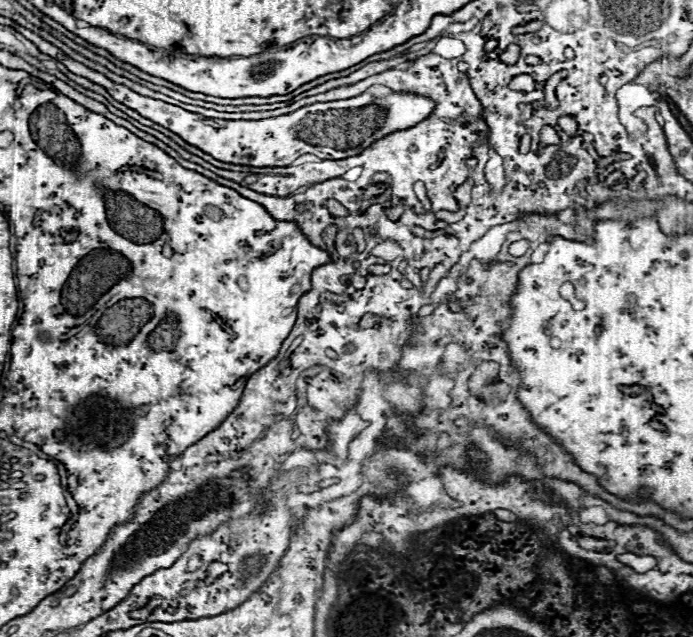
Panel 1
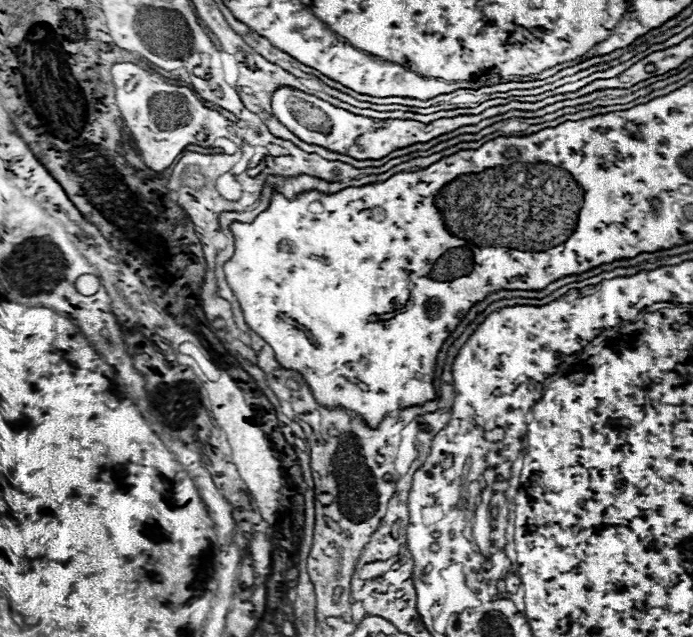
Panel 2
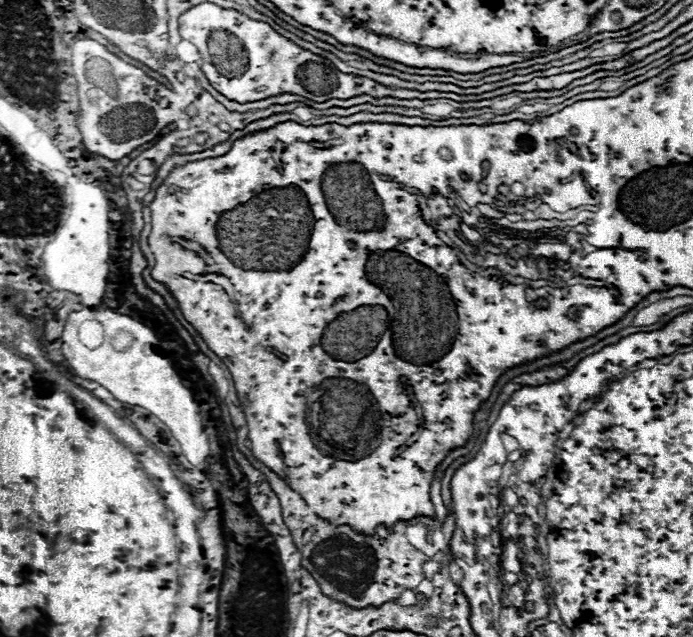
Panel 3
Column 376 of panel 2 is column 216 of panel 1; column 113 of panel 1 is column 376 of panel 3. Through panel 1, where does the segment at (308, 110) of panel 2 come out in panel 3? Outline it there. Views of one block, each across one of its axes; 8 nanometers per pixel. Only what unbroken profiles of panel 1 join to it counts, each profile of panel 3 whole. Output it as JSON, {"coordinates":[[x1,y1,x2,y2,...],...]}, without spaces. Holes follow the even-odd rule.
{"coordinates":[[202,2,192,6,190,10,182,12,178,18,180,36,192,42,198,52,202,54,202,72,206,74,208,82,226,98,236,102,254,102,276,94,300,94,314,102,324,102,328,98,352,98,358,94,372,94,372,96,396,96,396,98,448,98,448,92,418,92,418,90,404,90,378,84,364,76,344,74,340,72,328,58,312,54,296,46,294,42,280,36,270,24,258,22,248,18,246,14,220,8,212,2],[212,30,228,30,226,34,216,34,216,42,208,42,208,34],[232,42,232,50,230,50],[228,44,228,46,226,46],[208,48,212,50,212,58,208,58]]}

